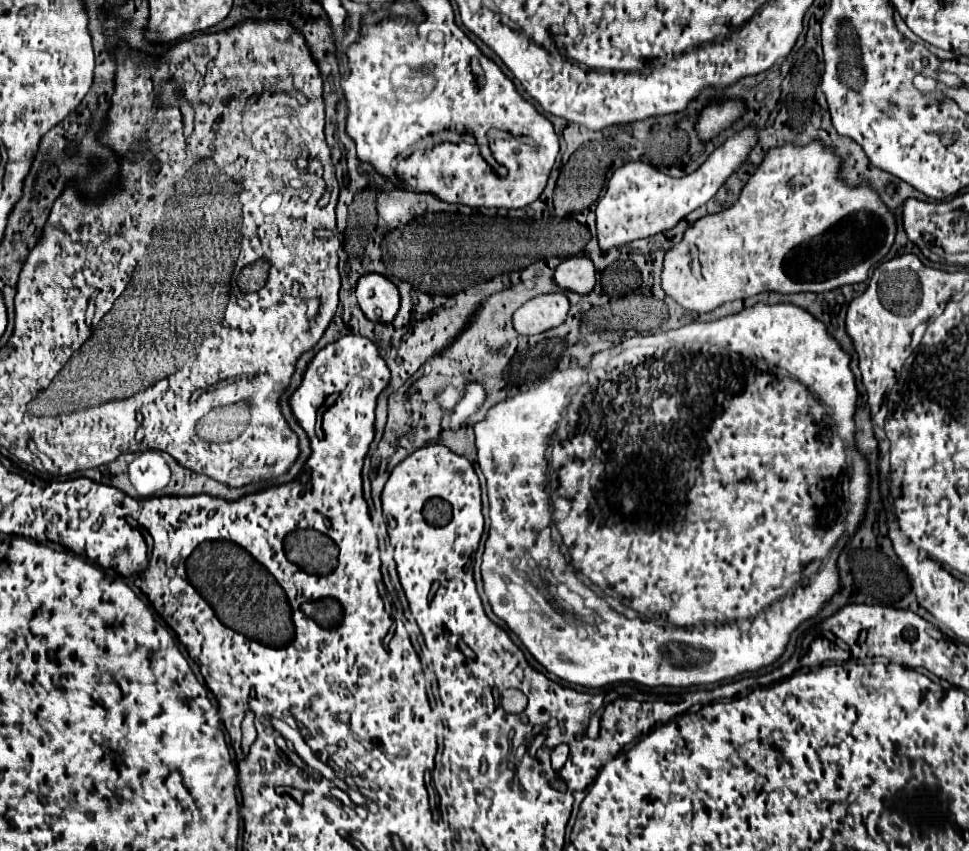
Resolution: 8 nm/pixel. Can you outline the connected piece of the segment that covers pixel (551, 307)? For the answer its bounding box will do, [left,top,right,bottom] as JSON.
[513,293,569,335]

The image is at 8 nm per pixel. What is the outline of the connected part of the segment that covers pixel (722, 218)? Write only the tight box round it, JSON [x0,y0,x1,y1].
[663,141,897,313]

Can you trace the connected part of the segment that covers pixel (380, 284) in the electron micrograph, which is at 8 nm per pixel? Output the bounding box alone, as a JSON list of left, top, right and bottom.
[355,273,399,323]

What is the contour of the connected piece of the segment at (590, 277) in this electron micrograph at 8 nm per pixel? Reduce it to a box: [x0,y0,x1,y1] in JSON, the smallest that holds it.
[553,255,595,295]

